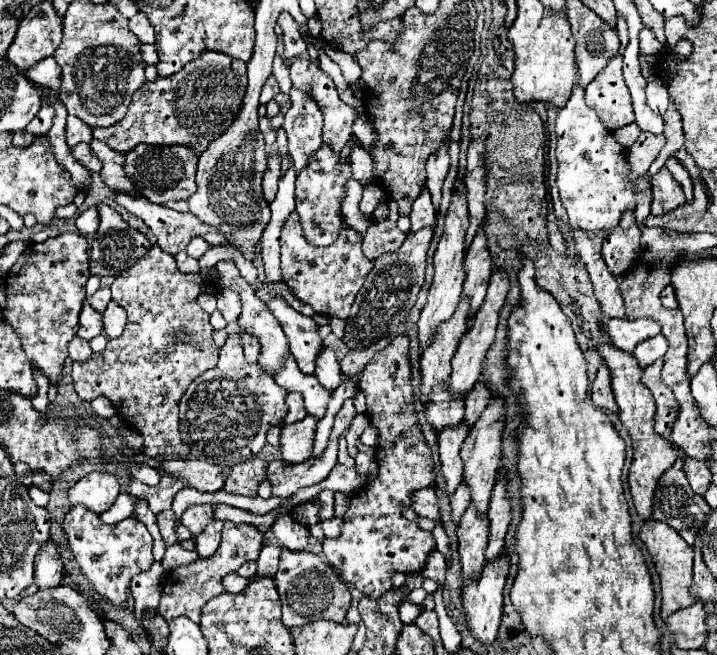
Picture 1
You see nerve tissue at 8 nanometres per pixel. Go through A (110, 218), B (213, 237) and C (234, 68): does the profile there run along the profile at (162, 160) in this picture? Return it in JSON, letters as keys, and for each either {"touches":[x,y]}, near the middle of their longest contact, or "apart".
{"A":"apart","B":{"touches":[151,201]},"C":{"touches":[165,145]}}

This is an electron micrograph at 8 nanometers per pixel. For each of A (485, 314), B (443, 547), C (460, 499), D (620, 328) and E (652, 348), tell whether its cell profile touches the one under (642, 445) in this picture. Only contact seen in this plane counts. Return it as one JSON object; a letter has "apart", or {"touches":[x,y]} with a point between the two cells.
{"A":"apart","B":"apart","C":"apart","D":{"touches":[612,341]},"E":{"touches":[637,361]}}

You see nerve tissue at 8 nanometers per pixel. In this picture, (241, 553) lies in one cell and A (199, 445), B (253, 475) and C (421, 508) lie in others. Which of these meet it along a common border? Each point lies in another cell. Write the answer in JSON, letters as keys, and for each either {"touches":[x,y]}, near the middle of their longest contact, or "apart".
{"A":"apart","B":"apart","C":"apart"}

